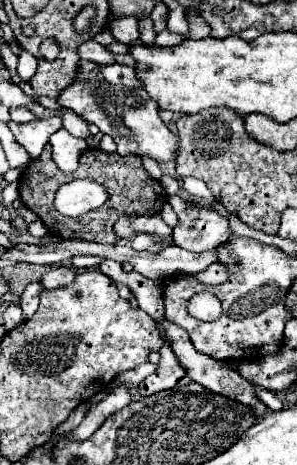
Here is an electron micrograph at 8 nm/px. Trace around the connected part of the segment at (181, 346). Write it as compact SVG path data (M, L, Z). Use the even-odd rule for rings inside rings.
M161 318L161 320L157 322L157 328L159 328L159 334L161 334L165 340L169 340L169 344L171 344L171 348L173 348L177 360L181 360L181 366L185 368L185 372L189 372L189 378L191 378L193 382L205 386L207 390L211 390L211 392L215 392L215 394L227 396L227 398L231 398L231 400L237 400L237 402L241 402L241 404L253 408L253 416L257 416L257 418L261 418L263 414L269 412L269 408L255 396L253 386L251 386L245 378L241 378L233 368L225 366L227 362L219 362L219 360L213 360L211 356L205 356L205 354L197 352L197 350L193 348L191 340L189 340L189 334L187 334L181 326L169 324L169 320Z

